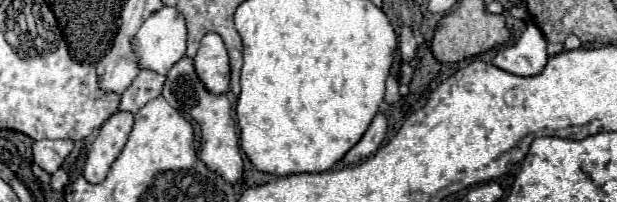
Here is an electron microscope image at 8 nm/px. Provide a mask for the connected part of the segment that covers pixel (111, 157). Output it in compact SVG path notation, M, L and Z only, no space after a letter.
M126 111L114 113L110 119L104 121L96 139L90 143L86 153L84 165L84 179L88 183L102 183L110 165L116 161L120 151L124 149L128 135L132 131L134 115Z

